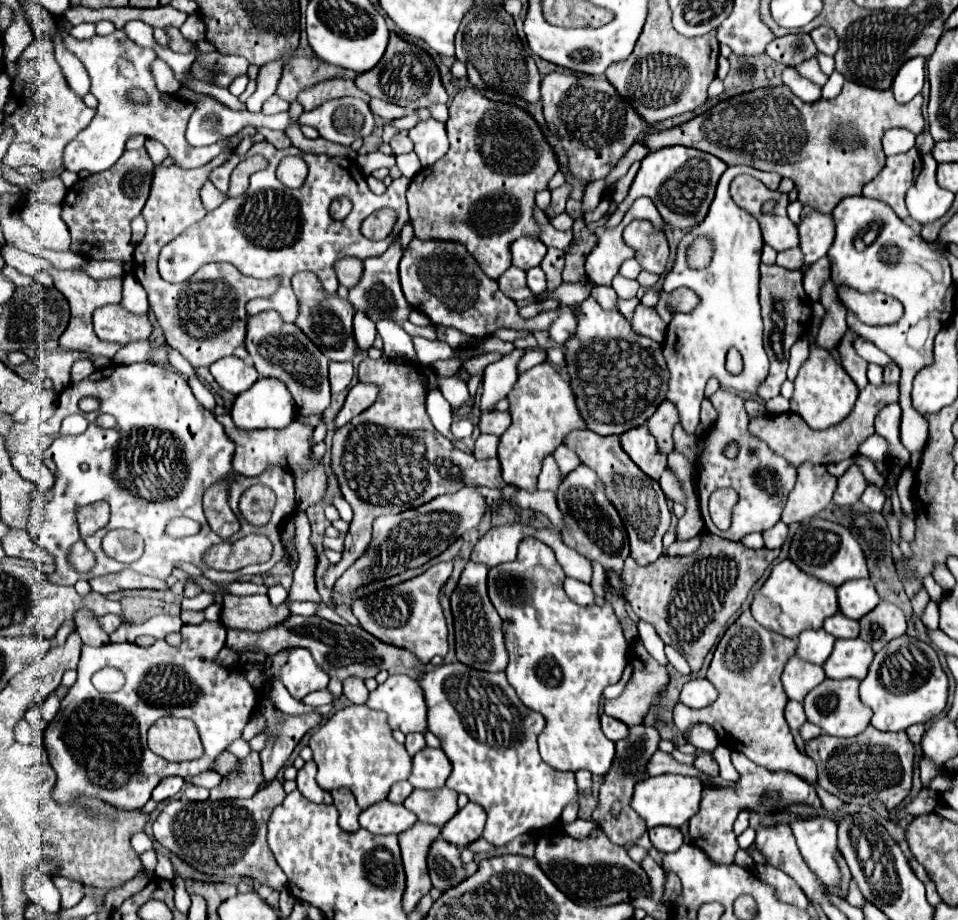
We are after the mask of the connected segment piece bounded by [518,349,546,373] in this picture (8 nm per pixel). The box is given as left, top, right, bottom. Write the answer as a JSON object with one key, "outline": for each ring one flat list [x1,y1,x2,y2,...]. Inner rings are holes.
{"outline":[[540,349,526,351,526,355,524,355,524,357,520,359,520,363,518,363,518,371,522,373,522,371,526,371,526,369,530,369,530,367,538,365,538,363,542,363,542,361,544,361,544,357,546,357,546,351,540,351]]}

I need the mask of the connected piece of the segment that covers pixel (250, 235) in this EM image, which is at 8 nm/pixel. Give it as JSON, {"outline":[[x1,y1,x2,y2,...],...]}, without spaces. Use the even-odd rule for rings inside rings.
{"outline":[[260,141,260,143,254,143,246,155,238,155,236,151,232,151,228,161,220,169,210,173,210,181,214,183,214,187,226,193,232,169,244,157,250,157,256,153,268,159,268,167,250,177,248,191,240,197,226,197,224,203,216,207,214,211,208,211,206,217,198,225,190,227,178,239,166,245,159,255,158,270,161,277,170,283,188,280,200,265,210,263,210,261,230,263,242,275,256,277,256,279,270,279,270,277,280,275,282,277,280,293,274,293,268,299,252,299,246,305,246,313,256,315,260,311,274,309,280,313,282,321,292,323,298,315,298,301,290,287,292,275,296,275,298,271,314,271,320,277,326,295,334,295,338,289,338,279,334,273,336,261,344,257,356,257,364,261,368,257,382,255,394,241,394,236,401,232,403,226,411,223,406,195,404,195,411,179,404,176,394,179,390,189,384,195,374,195,366,185,366,177,360,173,360,169,356,167,352,159,302,153,296,147,276,149,268,141],[286,155,302,155,308,165,308,177,300,189,288,189,276,179,276,167],[342,195,350,197,354,207,346,219,336,221,330,217,328,207,332,199,342,197],[382,207,390,207,398,215,393,234,388,239,370,241,360,233,360,225,366,219,366,215]]}

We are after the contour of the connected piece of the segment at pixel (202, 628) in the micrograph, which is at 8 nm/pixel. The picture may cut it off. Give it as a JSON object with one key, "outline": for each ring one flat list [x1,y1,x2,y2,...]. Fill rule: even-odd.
{"outline":[[202,621,198,625,182,625,182,643,178,647,168,645,166,641,156,641,150,647,140,647,136,643,106,643,100,647,82,645,80,663,78,663,78,679,62,699,60,715,48,725,44,739,46,751,50,757,50,765,54,767,58,781,52,791,52,799,56,803,72,803,78,795,96,797,106,805,116,809,140,809,148,799,152,789,170,775,200,775,206,769,212,769,214,759,234,741,240,739,242,729,252,717,252,709,258,703,258,693,254,687,244,679,242,673,222,667,214,663,214,657,224,647,226,629,220,621],[102,667,118,667,126,675,126,685,118,693,100,693,92,687,90,677],[166,715,174,717,188,717,198,725,204,757,196,761,182,761,172,763,164,761,156,753,150,751,146,745,146,731,148,727]]}

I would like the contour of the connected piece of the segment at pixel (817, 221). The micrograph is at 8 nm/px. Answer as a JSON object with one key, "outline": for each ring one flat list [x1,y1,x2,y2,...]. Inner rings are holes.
{"outline":[[812,211,798,223,800,251,804,253,804,263,816,263,824,257,834,241,834,221,832,215]]}

